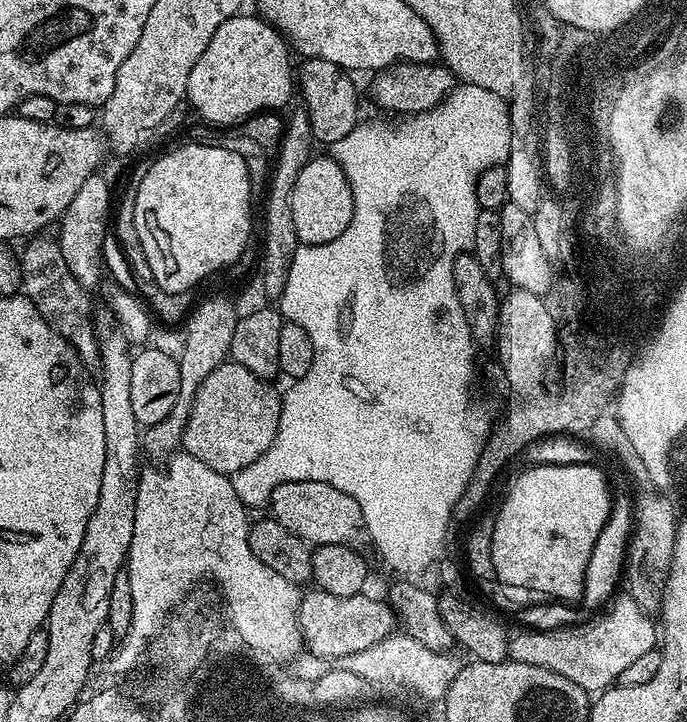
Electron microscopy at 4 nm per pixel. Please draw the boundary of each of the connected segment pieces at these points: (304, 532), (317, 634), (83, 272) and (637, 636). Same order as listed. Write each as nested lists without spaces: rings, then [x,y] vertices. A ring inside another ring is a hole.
[[[313,480],[286,482],[274,490],[270,501],[271,508],[271,519],[282,522],[282,526],[286,526],[291,532],[298,534],[298,538],[302,538],[310,546],[345,544],[347,548],[359,549],[360,543],[368,540],[368,527],[365,526],[362,518],[362,506],[358,506],[358,502],[354,502],[354,498],[350,498],[350,494],[346,494],[342,490],[334,490],[334,486],[330,486],[326,482],[314,482]]]
[[[305,591],[300,598],[300,634],[307,651],[316,657],[340,662],[359,652],[368,652],[370,646],[397,631],[398,617],[387,599],[375,600],[369,594],[338,598],[338,594],[311,591]]]
[[[97,174],[82,182],[78,194],[74,194],[74,202],[66,206],[63,216],[58,221],[62,258],[70,274],[74,274],[76,281],[89,290],[95,289],[95,284],[99,282],[100,275],[104,272],[104,239],[110,236],[110,213],[114,208],[112,192],[102,176]]]
[[[628,595],[613,599],[610,607],[604,611],[596,614],[601,616],[593,620],[588,618],[583,623],[552,631],[520,630],[517,636],[509,639],[508,655],[530,666],[554,670],[564,678],[570,678],[570,682],[578,682],[578,686],[585,688],[588,693],[599,694],[619,681],[626,666],[631,666],[640,655],[646,654],[646,650],[658,644],[657,621],[655,624],[652,621],[655,619]]]

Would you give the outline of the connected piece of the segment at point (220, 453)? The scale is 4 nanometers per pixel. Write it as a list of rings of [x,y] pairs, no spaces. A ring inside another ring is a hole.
[[[219,364],[204,379],[198,394],[192,399],[192,409],[184,427],[183,451],[226,477],[250,466],[250,462],[270,450],[278,434],[282,396],[279,391],[276,393],[276,386],[250,374],[250,370],[241,364]]]

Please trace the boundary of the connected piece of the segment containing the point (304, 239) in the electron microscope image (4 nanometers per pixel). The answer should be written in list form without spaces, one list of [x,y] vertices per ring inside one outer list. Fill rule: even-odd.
[[[313,155],[310,160],[302,166],[301,173],[295,183],[294,195],[290,197],[290,210],[294,213],[294,227],[300,244],[325,244],[334,242],[338,234],[350,226],[350,218],[354,218],[354,194],[350,188],[350,182],[342,166],[331,155]]]

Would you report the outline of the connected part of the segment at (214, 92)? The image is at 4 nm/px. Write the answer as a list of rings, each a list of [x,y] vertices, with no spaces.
[[[259,15],[231,16],[218,30],[214,30],[214,38],[210,38],[210,46],[202,50],[202,58],[194,62],[194,70],[190,70],[187,103],[192,103],[194,111],[200,115],[201,121],[212,126],[232,126],[269,110],[280,110],[280,107],[294,96],[294,64],[290,55],[289,45],[267,20]]]

